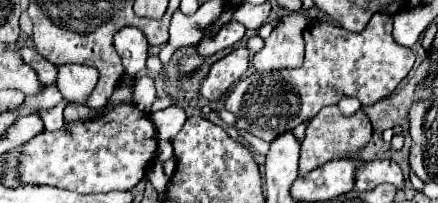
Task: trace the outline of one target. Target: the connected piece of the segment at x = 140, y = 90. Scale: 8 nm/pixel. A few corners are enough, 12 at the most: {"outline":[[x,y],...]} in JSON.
{"outline":[[145,73],[135,77],[133,103],[149,113],[155,101],[153,79]]}

